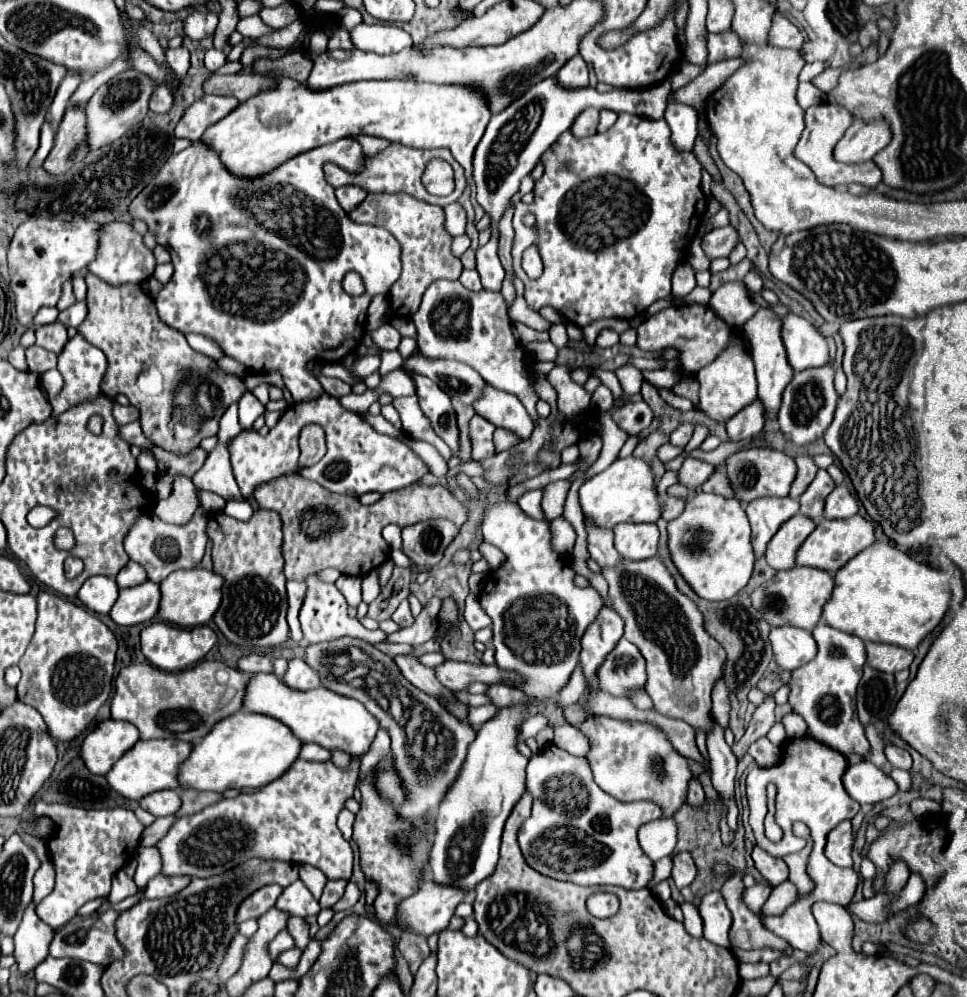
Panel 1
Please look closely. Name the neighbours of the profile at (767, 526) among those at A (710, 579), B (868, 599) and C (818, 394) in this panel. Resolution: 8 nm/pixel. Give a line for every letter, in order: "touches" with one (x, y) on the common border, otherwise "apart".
A: touches (750, 531)
B: apart
C: apart

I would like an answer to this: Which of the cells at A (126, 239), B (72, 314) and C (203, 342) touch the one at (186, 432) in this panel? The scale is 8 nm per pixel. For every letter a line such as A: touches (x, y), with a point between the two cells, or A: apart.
A: touches (108, 282)
B: touches (87, 314)
C: touches (196, 350)

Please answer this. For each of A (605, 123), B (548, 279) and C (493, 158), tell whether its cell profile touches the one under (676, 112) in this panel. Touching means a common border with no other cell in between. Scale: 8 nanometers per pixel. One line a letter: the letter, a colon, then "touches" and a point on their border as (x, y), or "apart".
A: apart
B: touches (670, 141)
C: touches (664, 111)

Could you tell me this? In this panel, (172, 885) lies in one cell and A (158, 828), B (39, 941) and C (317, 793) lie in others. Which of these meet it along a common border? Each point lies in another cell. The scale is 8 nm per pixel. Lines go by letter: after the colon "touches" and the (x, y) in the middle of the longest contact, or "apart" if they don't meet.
A: apart
B: apart
C: touches (176, 875)

